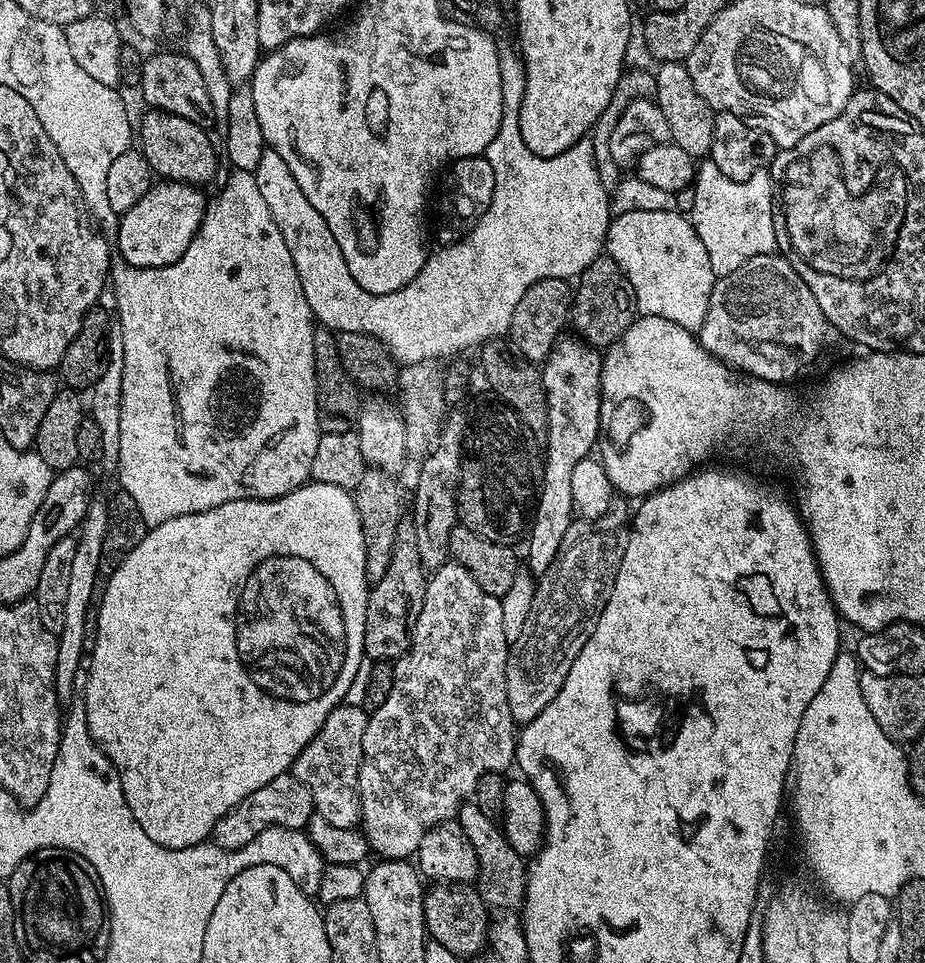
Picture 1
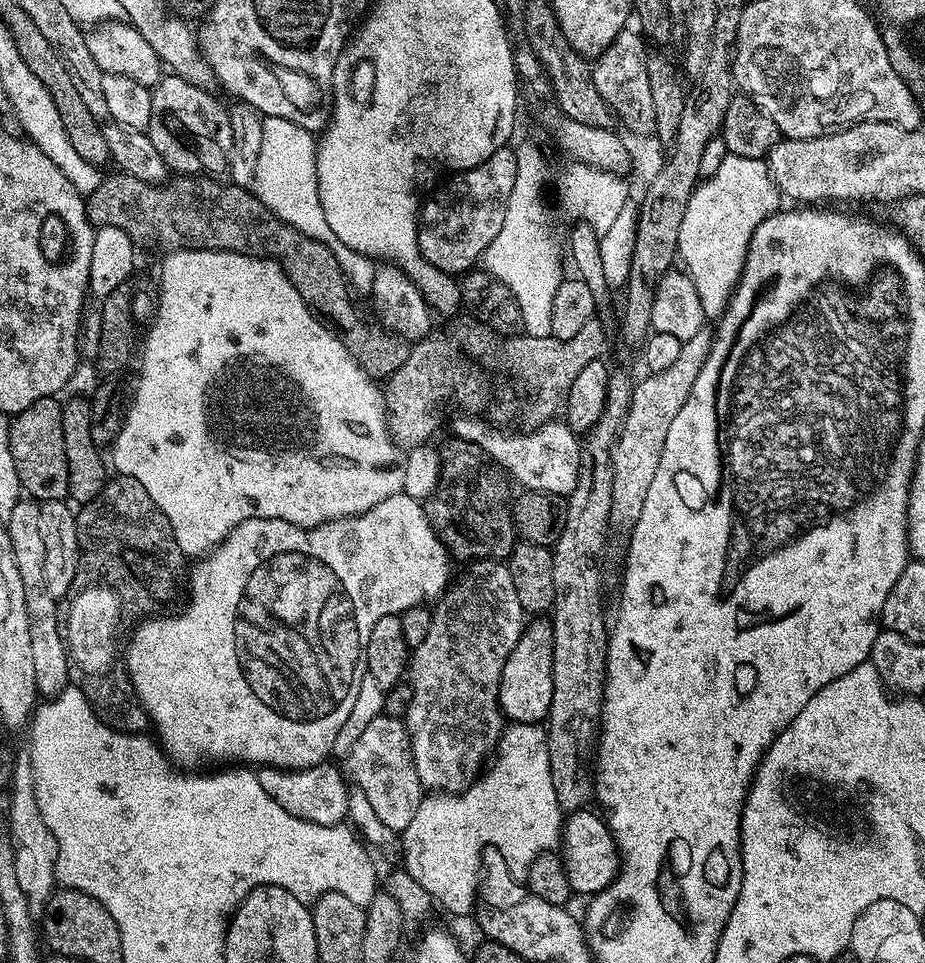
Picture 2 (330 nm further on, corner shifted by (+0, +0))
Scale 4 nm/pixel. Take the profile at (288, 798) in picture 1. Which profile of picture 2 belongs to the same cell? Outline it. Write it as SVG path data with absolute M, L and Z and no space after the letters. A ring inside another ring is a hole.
M332 762L315 764L309 768L270 768L261 767L256 772L262 790L278 802L290 814L312 823L334 825L341 823L348 815L349 785L345 775ZM337 768L337 769L336 769ZM345 784L345 785L344 785Z

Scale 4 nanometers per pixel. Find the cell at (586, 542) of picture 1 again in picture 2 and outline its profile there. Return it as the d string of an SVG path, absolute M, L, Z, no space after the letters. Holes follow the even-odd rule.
M702 327L689 340L683 341L678 350L678 358L672 365L653 371L644 381L632 389L630 406L620 433L616 435L616 444L612 448L610 467L612 470L612 511L618 517L624 530L630 530L642 514L646 502L646 490L650 490L650 478L658 468L658 458L666 442L666 433L670 431L670 422L682 408L694 384L694 378L702 370L706 358L712 349L713 333Z

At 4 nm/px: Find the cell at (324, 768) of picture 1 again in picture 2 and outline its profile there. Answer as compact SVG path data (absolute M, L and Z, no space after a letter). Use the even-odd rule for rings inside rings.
M383 714L374 717L370 726L366 726L362 734L358 734L358 740L350 746L343 760L342 768L347 779L356 790L366 794L367 801L378 818L394 833L404 833L422 799L420 779L414 770L405 721Z

